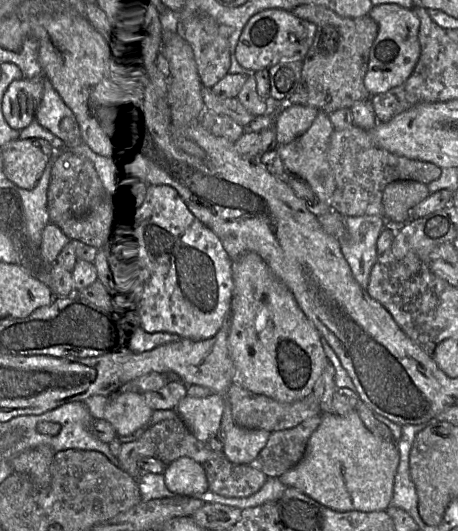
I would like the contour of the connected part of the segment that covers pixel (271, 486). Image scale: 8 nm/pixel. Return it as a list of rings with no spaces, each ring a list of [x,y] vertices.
[[[268,477],[262,488],[249,497],[224,497],[210,490],[200,495],[192,495],[191,497],[201,499],[204,502],[236,507],[242,511],[243,509],[260,506],[268,502],[277,502],[286,488],[287,486],[284,485],[279,478]]]

